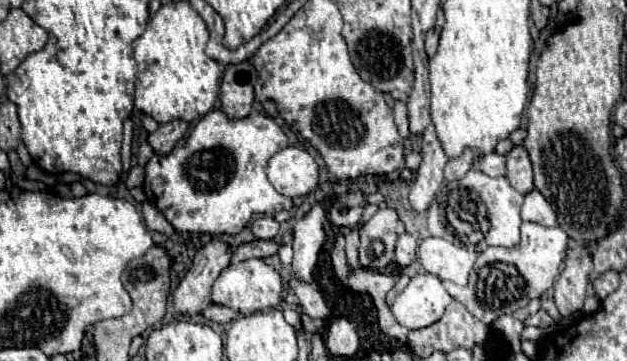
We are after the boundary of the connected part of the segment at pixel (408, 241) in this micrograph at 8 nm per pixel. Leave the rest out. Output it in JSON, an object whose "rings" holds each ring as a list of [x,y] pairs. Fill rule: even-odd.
{"rings":[[[410,233],[400,235],[398,243],[396,243],[396,263],[400,267],[408,267],[416,259],[416,247],[418,247],[418,243]]]}

